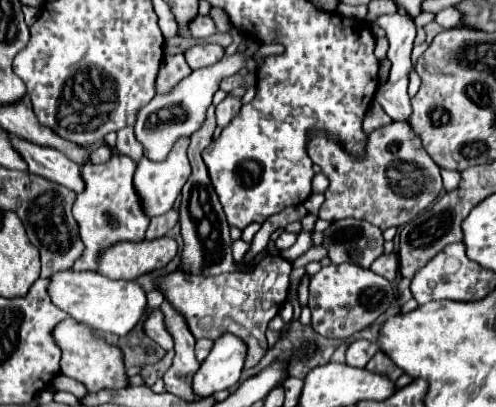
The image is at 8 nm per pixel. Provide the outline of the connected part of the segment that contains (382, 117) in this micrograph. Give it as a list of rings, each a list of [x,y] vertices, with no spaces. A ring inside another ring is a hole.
[[[374,100],[364,117],[362,127],[364,132],[370,133],[375,127],[381,127],[381,125],[385,125],[385,123],[389,123],[389,121],[391,121],[391,119],[387,117],[381,105]]]

